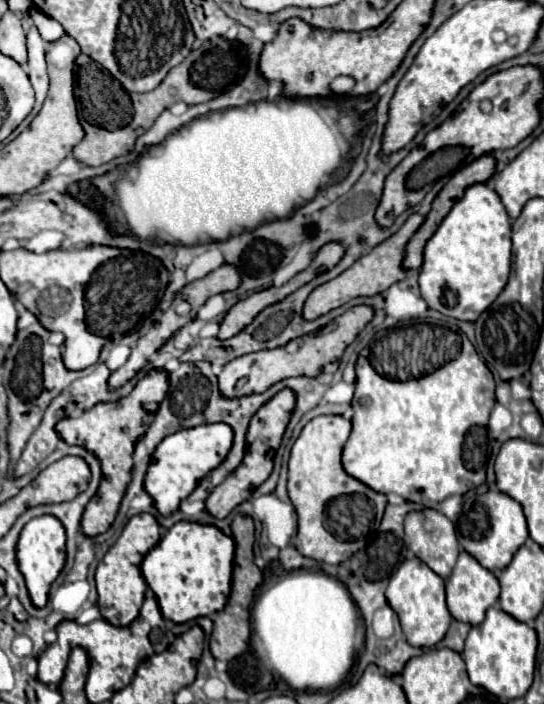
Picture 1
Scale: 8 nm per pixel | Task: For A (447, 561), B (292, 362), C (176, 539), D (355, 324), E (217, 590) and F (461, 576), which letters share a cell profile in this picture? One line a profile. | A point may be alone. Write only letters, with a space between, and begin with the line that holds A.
A
B D
C E
F

